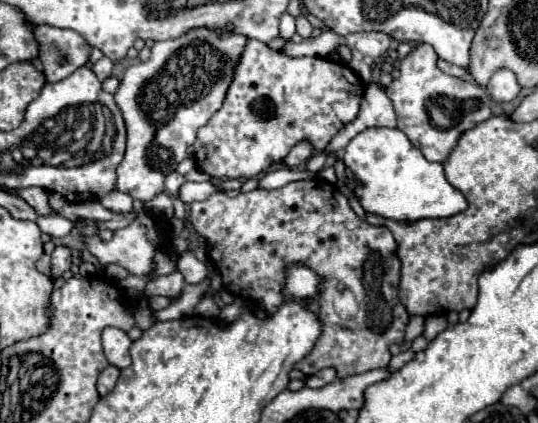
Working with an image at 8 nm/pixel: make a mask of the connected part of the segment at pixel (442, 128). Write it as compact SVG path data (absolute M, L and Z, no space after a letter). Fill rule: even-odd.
M419 45L401 61L399 79L393 79L385 91L395 107L397 129L409 137L425 159L441 163L455 147L461 133L491 117L491 97L485 87L443 73L437 61L439 57L431 45ZM453 101L459 101L461 107L457 109Z

